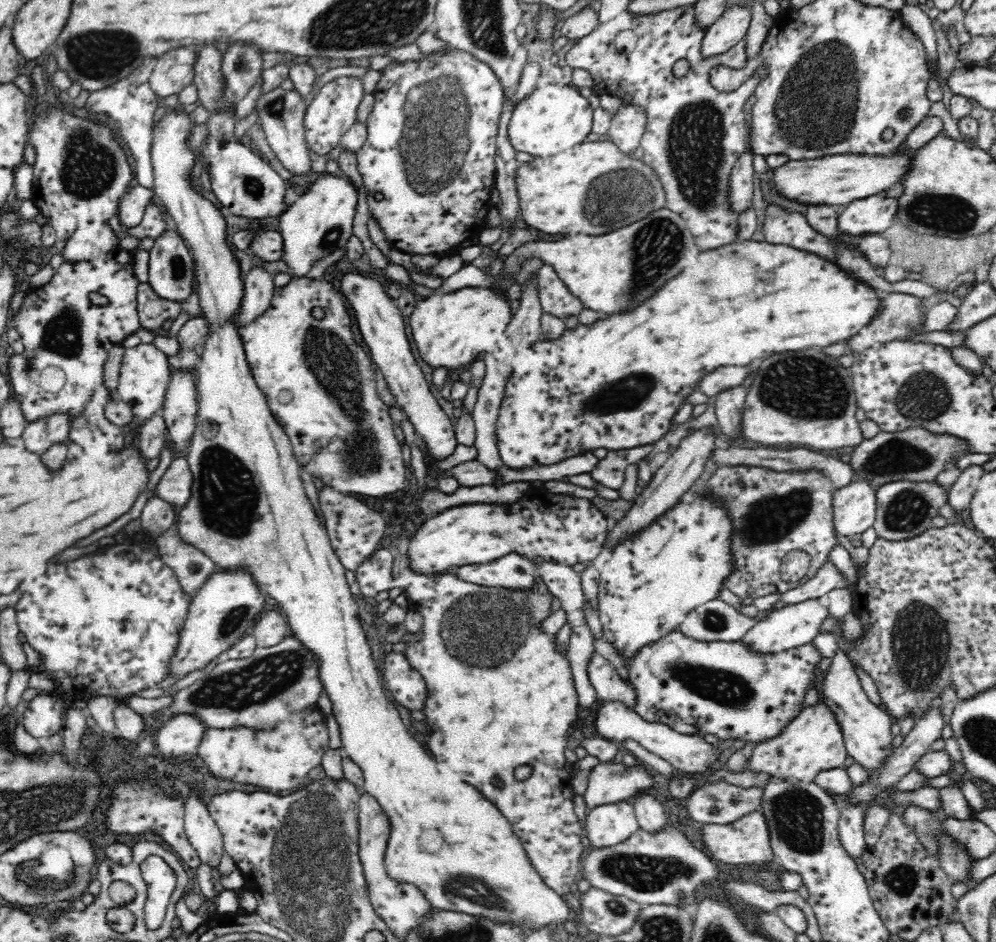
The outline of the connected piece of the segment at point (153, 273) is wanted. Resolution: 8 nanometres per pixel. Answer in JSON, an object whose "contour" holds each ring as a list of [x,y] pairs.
{"contour":[[[168,230],[154,241],[148,252],[148,279],[146,283],[152,287],[156,295],[163,300],[179,304],[189,300],[194,291],[195,261],[190,248],[184,245],[181,236],[173,230]]]}

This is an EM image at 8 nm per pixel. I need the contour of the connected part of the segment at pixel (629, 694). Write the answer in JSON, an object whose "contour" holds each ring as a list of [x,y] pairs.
{"contour":[[[595,654],[589,660],[587,676],[596,695],[603,701],[620,701],[635,710],[634,687],[620,678],[617,670],[600,654]]]}

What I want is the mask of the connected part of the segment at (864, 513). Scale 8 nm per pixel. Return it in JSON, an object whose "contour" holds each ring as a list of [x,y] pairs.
{"contour":[[[852,481],[832,492],[832,525],[836,539],[862,534],[874,522],[875,488],[866,481]]]}

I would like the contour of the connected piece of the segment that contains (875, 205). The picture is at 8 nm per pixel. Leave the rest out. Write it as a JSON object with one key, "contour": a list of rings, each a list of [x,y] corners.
{"contour":[[[881,194],[868,196],[861,200],[854,200],[838,212],[837,220],[834,224],[838,235],[858,238],[858,236],[868,236],[868,234],[882,234],[895,221],[898,204],[895,198],[883,198]]]}

